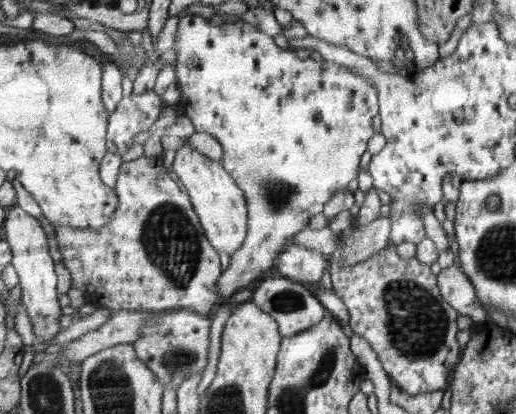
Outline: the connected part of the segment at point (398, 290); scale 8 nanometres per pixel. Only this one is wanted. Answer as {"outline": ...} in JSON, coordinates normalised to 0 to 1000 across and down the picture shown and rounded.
{"outline":[[[661,587],[653,599],[640,657],[643,700],[672,742],[682,802],[717,826],[758,918],[781,947],[837,954],[868,937],[899,841],[884,816],[890,756],[855,710],[851,659],[841,662],[808,621],[779,626],[764,589],[713,630],[686,638],[667,628],[674,618],[661,614]]]}

